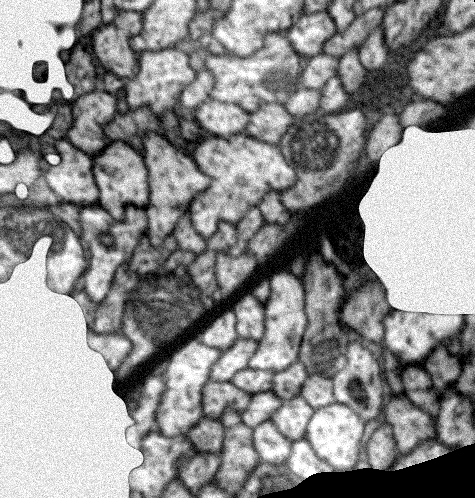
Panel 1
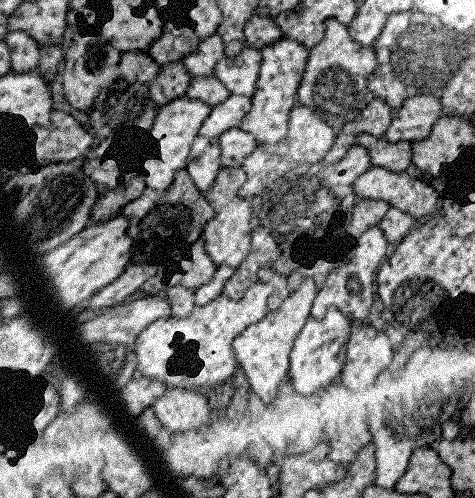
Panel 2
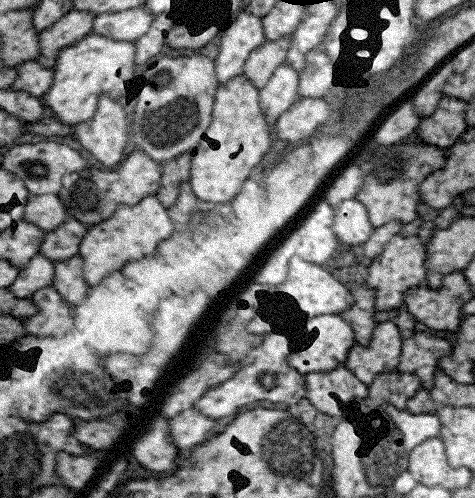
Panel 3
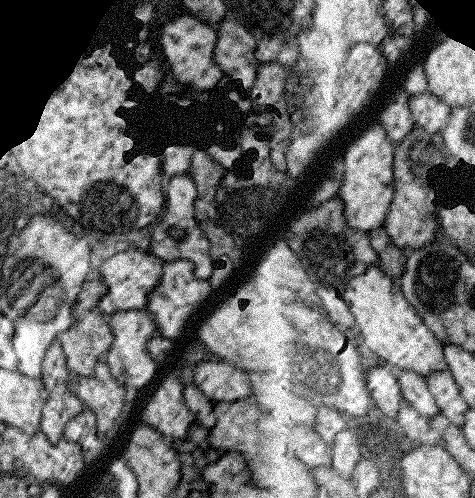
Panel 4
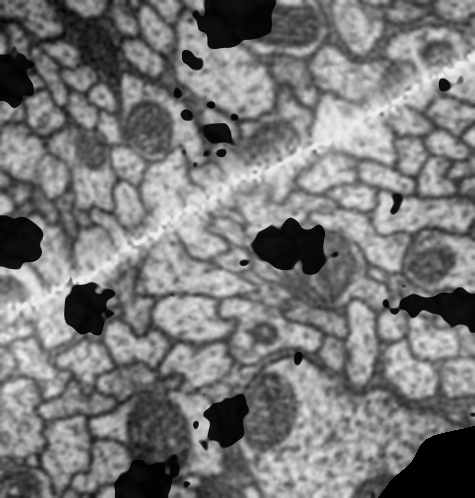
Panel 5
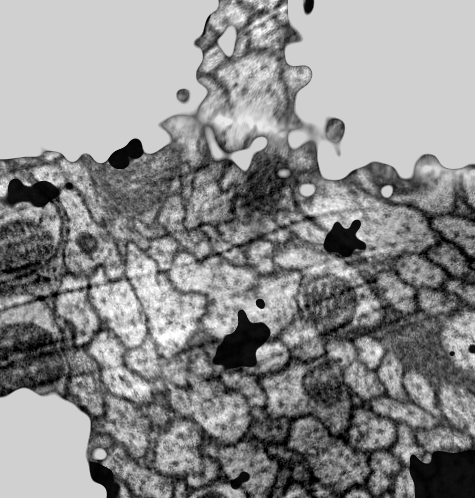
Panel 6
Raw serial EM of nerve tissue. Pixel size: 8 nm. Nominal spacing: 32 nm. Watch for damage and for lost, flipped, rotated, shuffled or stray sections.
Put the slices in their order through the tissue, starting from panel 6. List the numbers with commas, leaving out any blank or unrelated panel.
6, 5, 3, 1, 4, 2

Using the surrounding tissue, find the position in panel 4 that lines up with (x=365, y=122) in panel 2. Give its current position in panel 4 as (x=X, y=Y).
(x=275, y=98)

